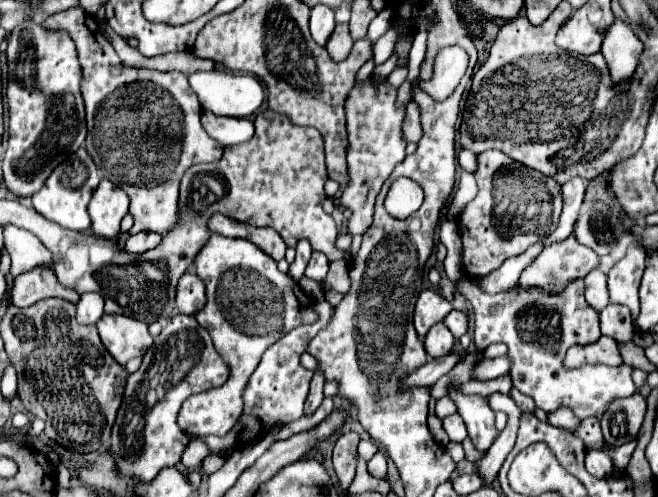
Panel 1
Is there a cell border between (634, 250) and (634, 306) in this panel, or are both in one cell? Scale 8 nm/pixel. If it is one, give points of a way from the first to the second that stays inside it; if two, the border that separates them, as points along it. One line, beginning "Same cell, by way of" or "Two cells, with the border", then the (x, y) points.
Same cell, by way of (628, 283)

